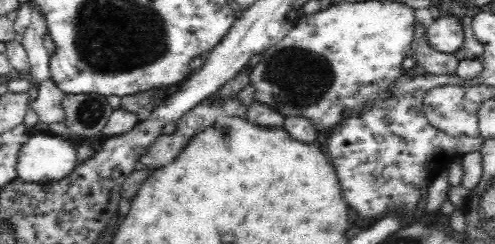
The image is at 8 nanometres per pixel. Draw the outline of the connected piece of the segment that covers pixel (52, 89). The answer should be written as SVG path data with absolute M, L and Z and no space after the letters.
M49 78L38 86L39 96L29 107L38 115L38 120L46 125L51 123L67 123L63 110L63 96L65 94L57 87L57 84Z

